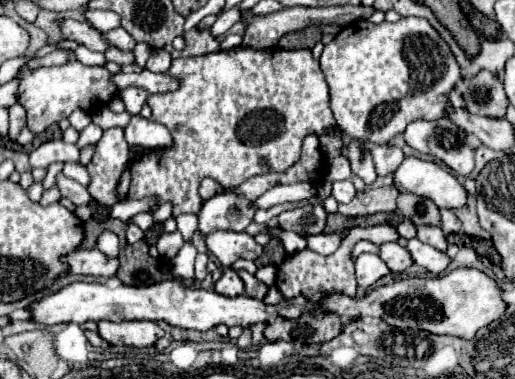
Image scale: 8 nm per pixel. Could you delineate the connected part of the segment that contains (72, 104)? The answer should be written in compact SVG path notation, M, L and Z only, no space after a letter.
M70 60L64 66L24 68L18 72L18 78L18 102L28 112L28 130L32 134L42 134L54 122L68 118L76 108L96 112L100 110L100 106L106 106L112 100L112 96L116 96L116 88L114 84L110 84L110 72L106 68L86 66L78 60Z

